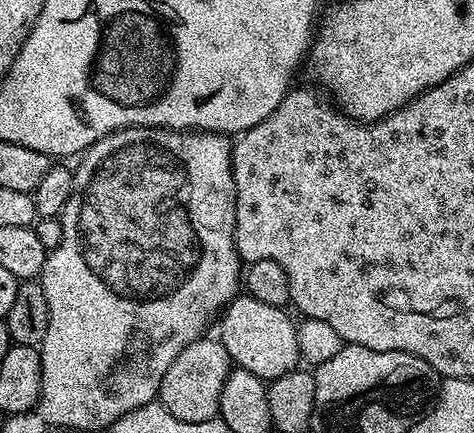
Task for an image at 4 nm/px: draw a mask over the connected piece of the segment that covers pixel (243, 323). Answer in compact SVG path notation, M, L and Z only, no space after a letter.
M245 294L235 296L220 316L220 339L224 350L228 350L231 361L237 367L248 370L256 374L256 378L267 382L299 367L300 357L296 342L298 330L295 321L290 321L288 313L286 308L268 306L268 302L260 302Z

